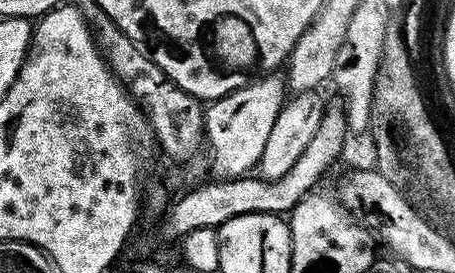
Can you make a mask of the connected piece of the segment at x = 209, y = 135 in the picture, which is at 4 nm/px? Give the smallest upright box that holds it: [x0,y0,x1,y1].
[204,73,288,179]

